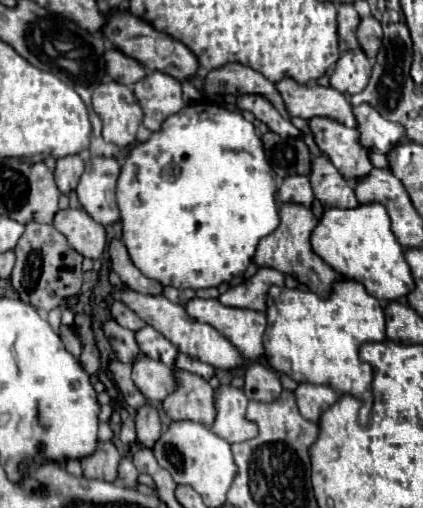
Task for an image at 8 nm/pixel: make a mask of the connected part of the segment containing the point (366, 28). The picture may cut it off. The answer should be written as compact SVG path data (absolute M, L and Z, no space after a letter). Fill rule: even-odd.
M367 16L361 20L359 28L357 28L357 40L359 40L359 46L363 48L363 52L367 54L367 58L375 58L377 56L377 50L381 46L381 24L373 18L373 16Z

